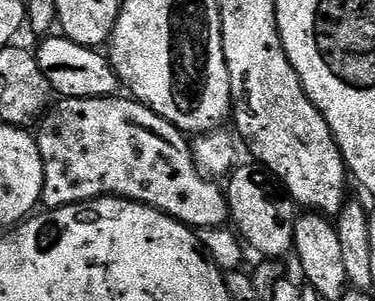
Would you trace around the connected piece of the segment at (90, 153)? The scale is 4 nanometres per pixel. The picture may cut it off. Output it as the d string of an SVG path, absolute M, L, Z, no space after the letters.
M131 96L60 98L43 115L39 128L40 134L35 135L35 140L44 165L40 201L47 209L57 210L95 198L114 197L141 202L193 228L223 227L229 221L228 195L219 181L209 178L196 165L192 142L184 131Z

